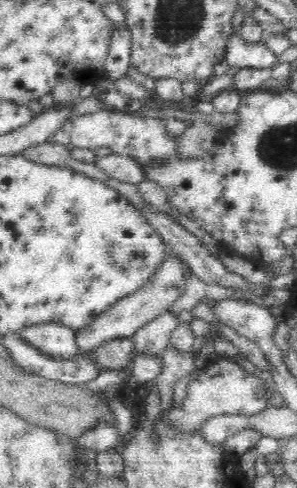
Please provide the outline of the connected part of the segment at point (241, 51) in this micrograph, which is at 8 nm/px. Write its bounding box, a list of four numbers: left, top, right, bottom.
[224,31,281,69]

